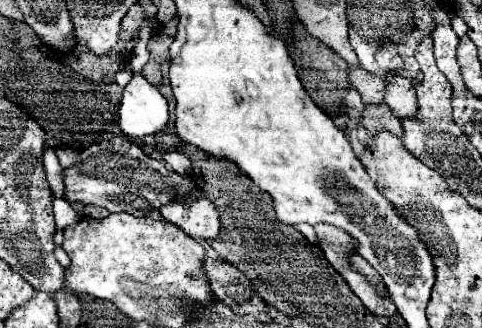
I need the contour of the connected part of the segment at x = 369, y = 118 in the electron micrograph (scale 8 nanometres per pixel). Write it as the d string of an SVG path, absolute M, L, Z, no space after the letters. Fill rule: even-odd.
M386 103L380 105L368 105L368 113L364 113L364 121L362 125L366 127L368 135L374 135L374 129L386 129L390 133L394 133L396 137L402 137L402 123L398 117L392 115L392 111L388 109Z

